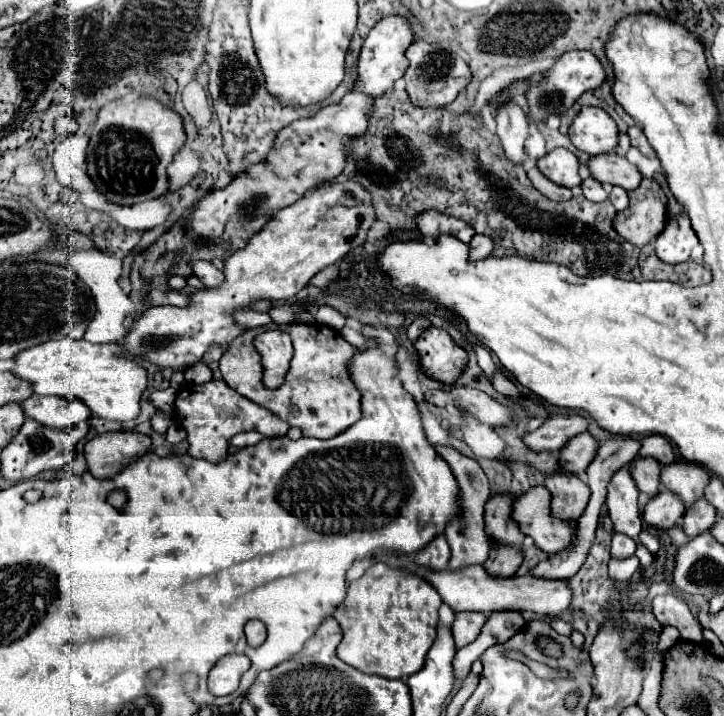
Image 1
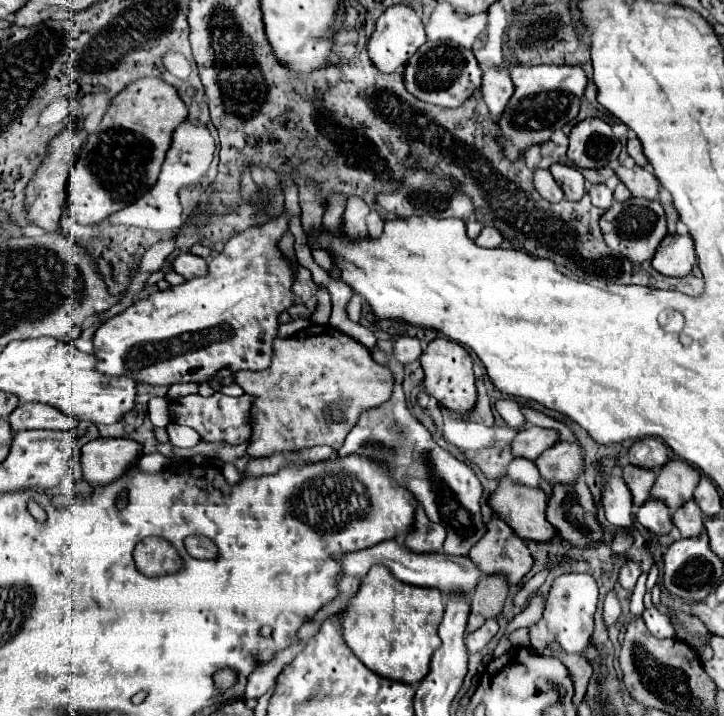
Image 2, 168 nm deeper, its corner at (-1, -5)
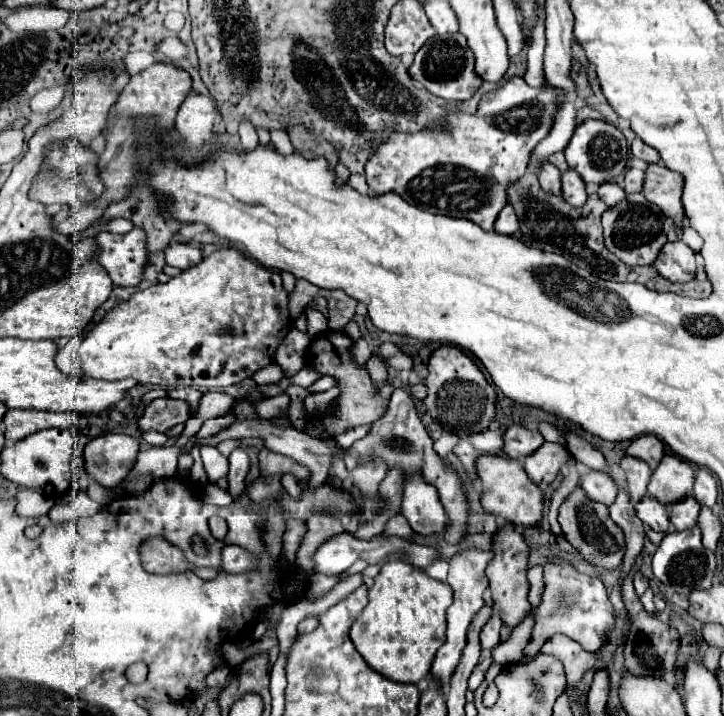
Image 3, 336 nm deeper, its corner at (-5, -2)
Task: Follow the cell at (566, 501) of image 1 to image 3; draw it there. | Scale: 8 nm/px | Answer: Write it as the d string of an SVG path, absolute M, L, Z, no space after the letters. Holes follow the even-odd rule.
M576 487L576 491L560 505L558 523L562 527L566 541L574 549L578 549L588 563L604 567L604 569L618 569L622 565L622 555L626 551L622 529L610 519L608 507L602 503L590 501L580 487Z

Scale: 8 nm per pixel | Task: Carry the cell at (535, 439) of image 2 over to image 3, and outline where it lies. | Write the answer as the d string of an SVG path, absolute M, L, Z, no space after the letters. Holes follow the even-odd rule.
M510 425L510 427L506 427L502 441L504 441L502 453L506 457L522 459L522 457L530 455L532 451L536 451L544 443L544 437L538 431L530 431L522 425Z

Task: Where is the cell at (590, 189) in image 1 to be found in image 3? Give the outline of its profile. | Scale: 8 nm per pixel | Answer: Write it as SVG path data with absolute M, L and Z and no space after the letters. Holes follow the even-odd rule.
M604 183L602 187L598 187L598 197L600 197L608 207L612 207L612 205L620 203L620 201L626 197L626 193L624 193L624 189L622 189L620 185L616 185L616 183Z

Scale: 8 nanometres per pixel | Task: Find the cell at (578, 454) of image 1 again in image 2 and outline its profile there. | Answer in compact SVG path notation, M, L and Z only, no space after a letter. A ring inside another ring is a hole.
M558 442L536 458L536 466L542 478L554 484L576 482L584 468L582 448L578 442Z

